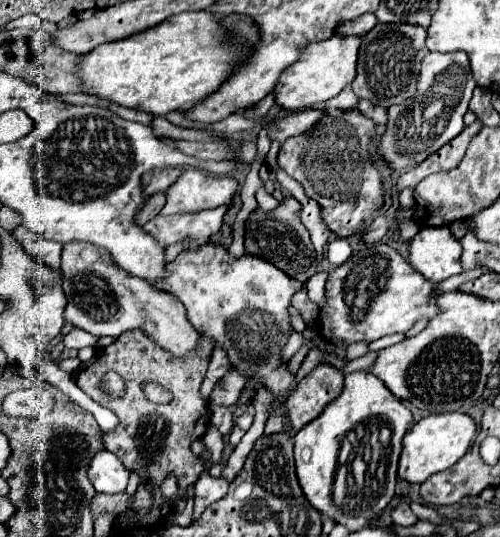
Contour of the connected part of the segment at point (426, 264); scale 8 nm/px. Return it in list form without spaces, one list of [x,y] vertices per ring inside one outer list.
[[[422,227],[410,241],[410,265],[426,279],[440,283],[462,273],[460,243],[448,227]]]

